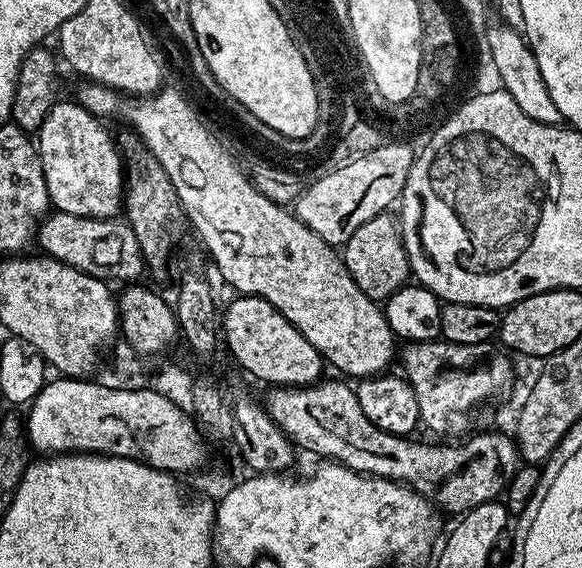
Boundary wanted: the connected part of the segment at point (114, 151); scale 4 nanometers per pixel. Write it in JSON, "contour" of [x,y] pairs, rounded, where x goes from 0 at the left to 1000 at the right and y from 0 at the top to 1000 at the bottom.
{"contour":[[[131,178],[120,181],[95,180],[91,192],[76,206],[72,224],[62,234],[65,273],[72,278],[76,319],[82,326],[86,356],[110,375],[124,375],[131,382],[158,382],[160,386],[192,386],[213,364],[213,282],[198,239],[182,232],[184,218],[151,199]]]}

